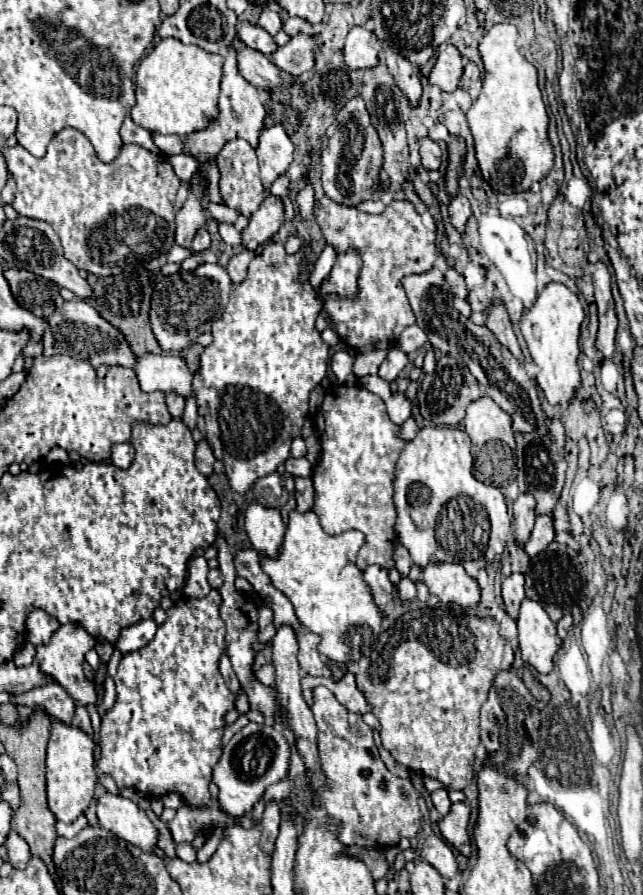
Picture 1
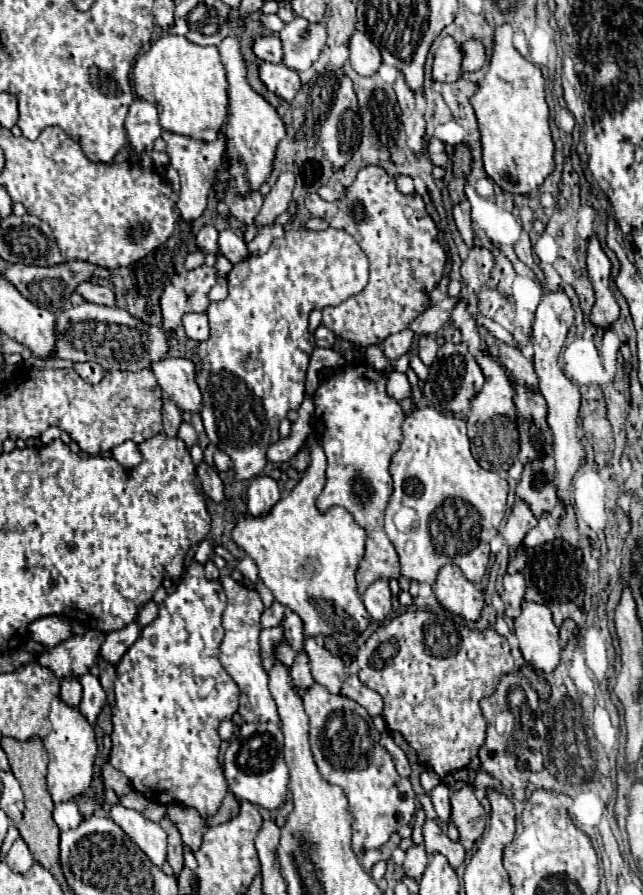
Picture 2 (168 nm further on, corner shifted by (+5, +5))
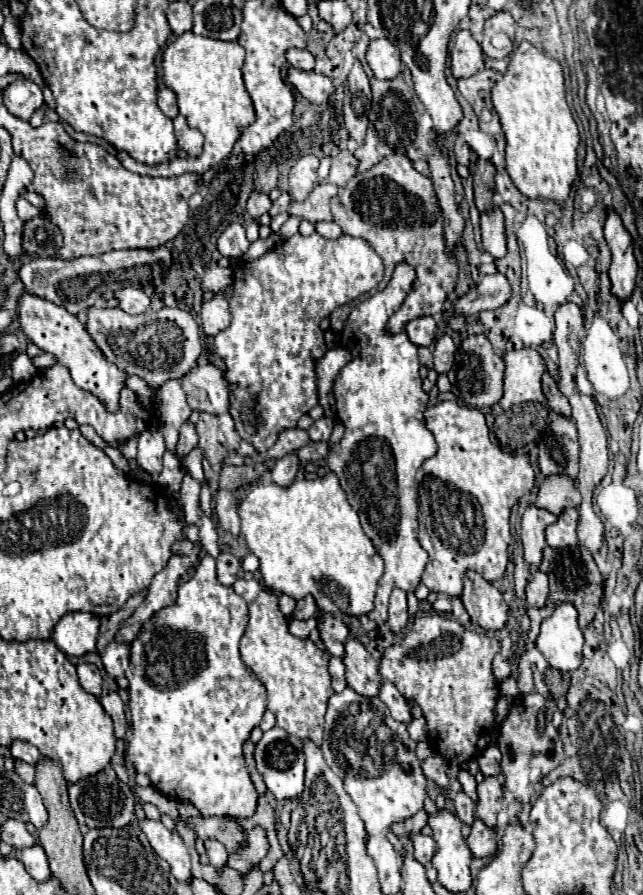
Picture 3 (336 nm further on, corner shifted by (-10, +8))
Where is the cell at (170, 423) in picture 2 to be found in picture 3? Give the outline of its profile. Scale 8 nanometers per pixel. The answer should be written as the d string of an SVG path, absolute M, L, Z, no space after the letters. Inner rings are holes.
M186 422L186 424L180 428L180 440L178 440L178 444L176 444L176 456L178 456L180 460L184 460L184 456L186 456L190 450L196 448L196 444L198 444L196 428L194 428L194 424Z

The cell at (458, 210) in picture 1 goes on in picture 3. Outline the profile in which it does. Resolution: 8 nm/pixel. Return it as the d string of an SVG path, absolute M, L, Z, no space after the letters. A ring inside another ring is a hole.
M494 208L480 216L482 226L482 244L496 260L506 254L506 232L504 232L504 214Z

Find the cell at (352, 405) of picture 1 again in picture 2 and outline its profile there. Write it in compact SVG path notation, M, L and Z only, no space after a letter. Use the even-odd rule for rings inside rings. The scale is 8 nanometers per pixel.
M355 365L335 371L329 381L321 383L313 395L315 401L315 433L327 455L327 479L323 493L317 499L317 509L325 513L337 505L347 509L359 527L367 531L365 555L357 569L359 593L375 579L397 579L399 559L393 543L383 531L383 513L393 493L389 459L401 445L401 425L405 413L397 401L385 393L387 375L369 365Z

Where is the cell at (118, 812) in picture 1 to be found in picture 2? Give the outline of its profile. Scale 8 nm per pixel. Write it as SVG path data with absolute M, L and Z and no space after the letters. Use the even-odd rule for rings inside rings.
M121 803L113 805L109 811L109 817L131 837L131 841L153 861L153 865L161 867L165 861L165 849L167 849L167 835L165 831L143 817L143 813L123 807Z

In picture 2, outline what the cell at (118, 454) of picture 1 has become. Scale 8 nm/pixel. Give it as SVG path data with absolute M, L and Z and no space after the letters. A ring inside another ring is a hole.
M121 443L113 449L113 457L123 465L123 467L137 467L137 463L141 461L141 453L137 449L135 443Z

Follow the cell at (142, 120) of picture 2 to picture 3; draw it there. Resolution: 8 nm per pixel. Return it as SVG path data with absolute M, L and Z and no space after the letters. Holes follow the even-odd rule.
M164 88L158 92L158 106L160 110L168 116L174 118L178 114L178 106L176 106L176 94L170 88Z

